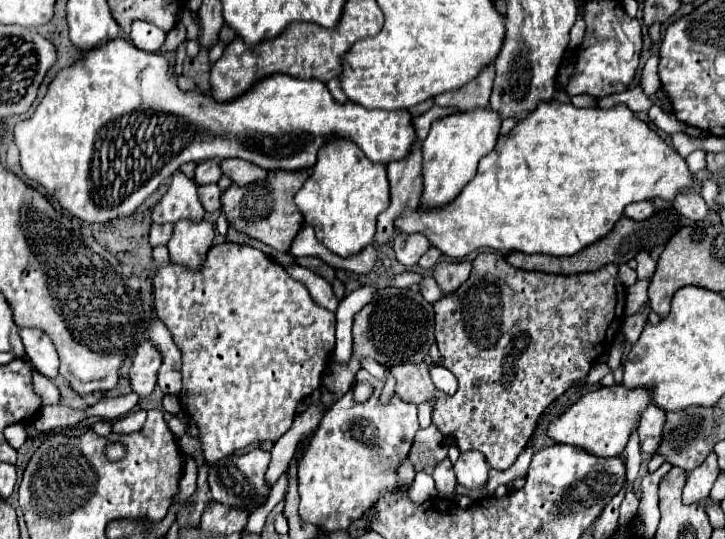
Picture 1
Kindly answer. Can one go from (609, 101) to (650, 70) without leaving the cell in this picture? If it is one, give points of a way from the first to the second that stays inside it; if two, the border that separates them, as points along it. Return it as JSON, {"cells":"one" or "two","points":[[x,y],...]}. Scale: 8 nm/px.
{"cells":"two","points":[[640,85],[642,87],[642,90],[644,91],[644,94],[646,94],[648,98],[651,98],[654,104]]}

